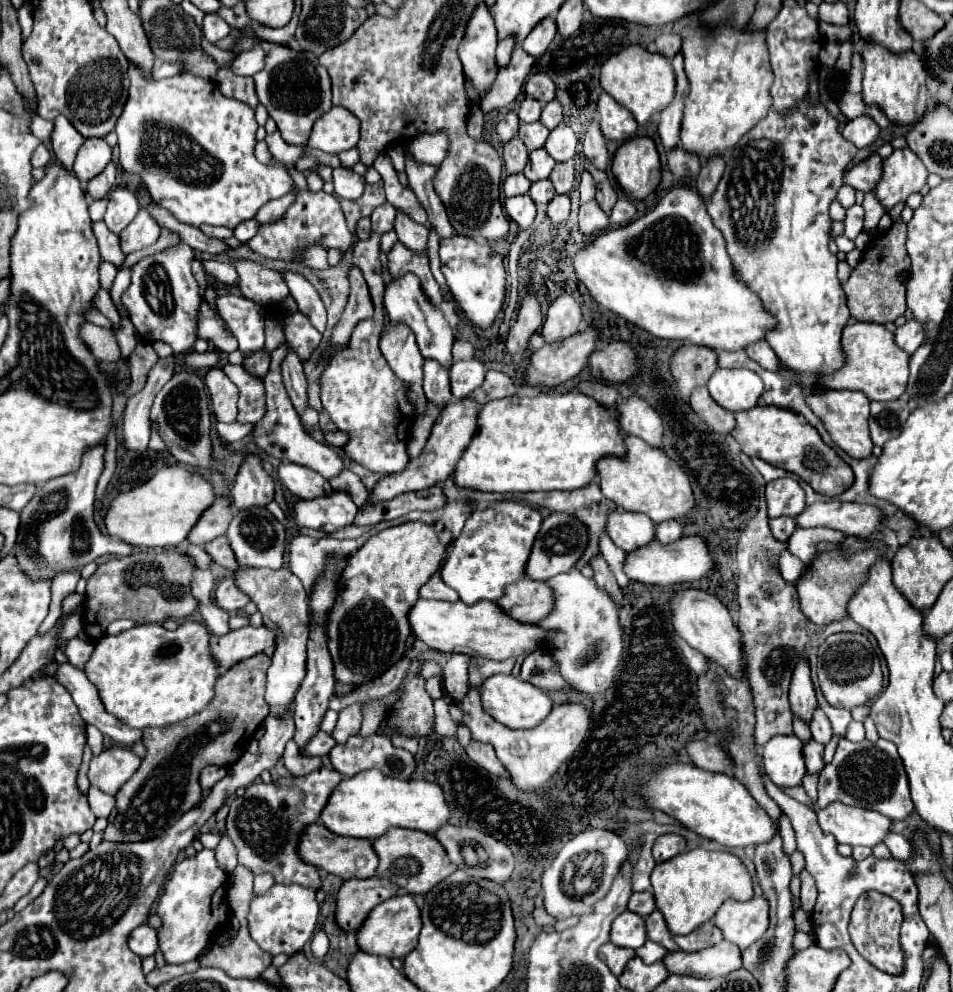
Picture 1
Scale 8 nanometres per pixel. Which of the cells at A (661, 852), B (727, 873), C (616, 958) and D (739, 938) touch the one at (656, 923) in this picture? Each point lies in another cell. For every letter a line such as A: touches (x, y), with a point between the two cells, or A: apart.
A: apart
B: touches (665, 921)
C: apart
D: apart

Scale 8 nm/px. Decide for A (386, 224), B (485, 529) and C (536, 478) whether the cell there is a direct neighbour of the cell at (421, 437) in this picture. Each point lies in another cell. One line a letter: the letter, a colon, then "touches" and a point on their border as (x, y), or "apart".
A: touches (405, 446)
B: apart
C: apart

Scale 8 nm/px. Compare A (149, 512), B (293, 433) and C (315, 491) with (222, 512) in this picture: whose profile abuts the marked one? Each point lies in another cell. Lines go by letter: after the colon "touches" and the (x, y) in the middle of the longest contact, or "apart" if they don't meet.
A: touches (196, 520)
B: apart
C: apart

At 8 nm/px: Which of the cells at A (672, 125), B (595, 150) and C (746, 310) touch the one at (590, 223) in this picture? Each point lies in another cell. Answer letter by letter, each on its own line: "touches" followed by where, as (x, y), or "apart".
A: apart
B: apart
C: touches (603, 231)

